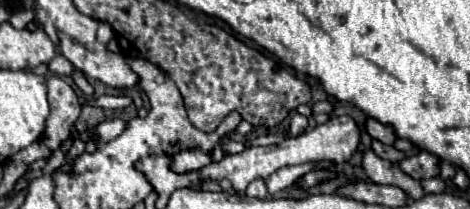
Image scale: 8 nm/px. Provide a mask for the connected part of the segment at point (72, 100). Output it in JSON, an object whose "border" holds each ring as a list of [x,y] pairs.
{"border":[[[58,76],[48,78],[48,102],[50,118],[46,122],[46,144],[56,150],[62,140],[70,134],[70,116],[80,114],[80,102],[70,84]]]}

